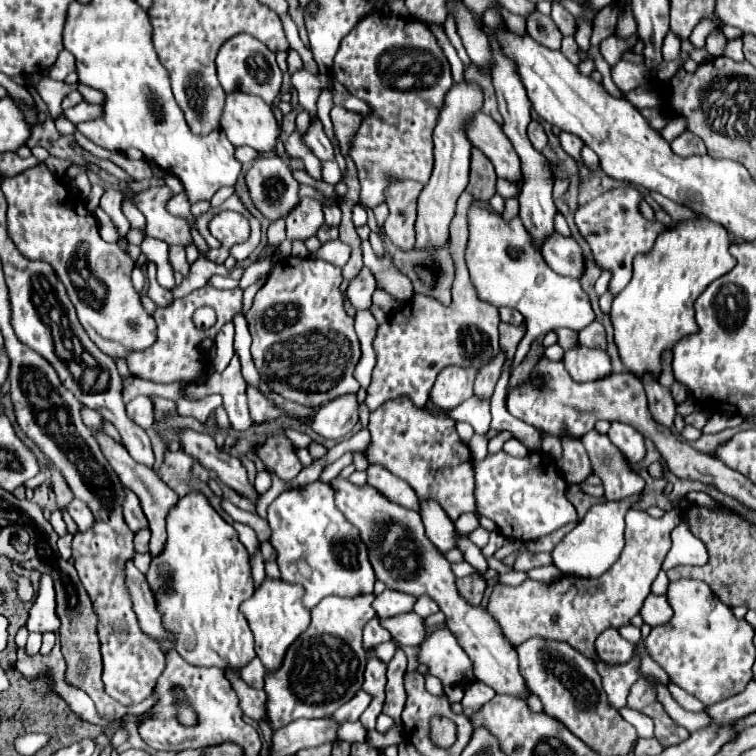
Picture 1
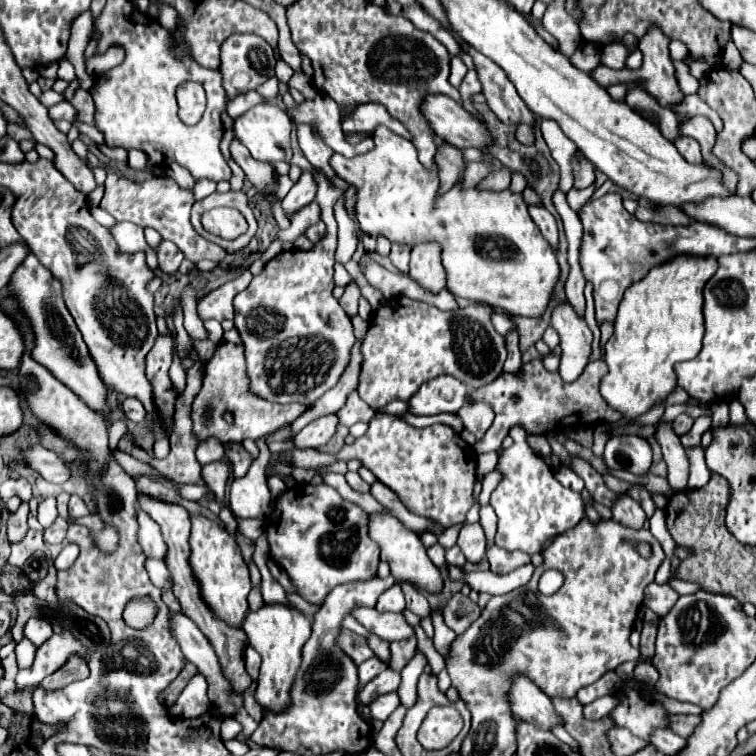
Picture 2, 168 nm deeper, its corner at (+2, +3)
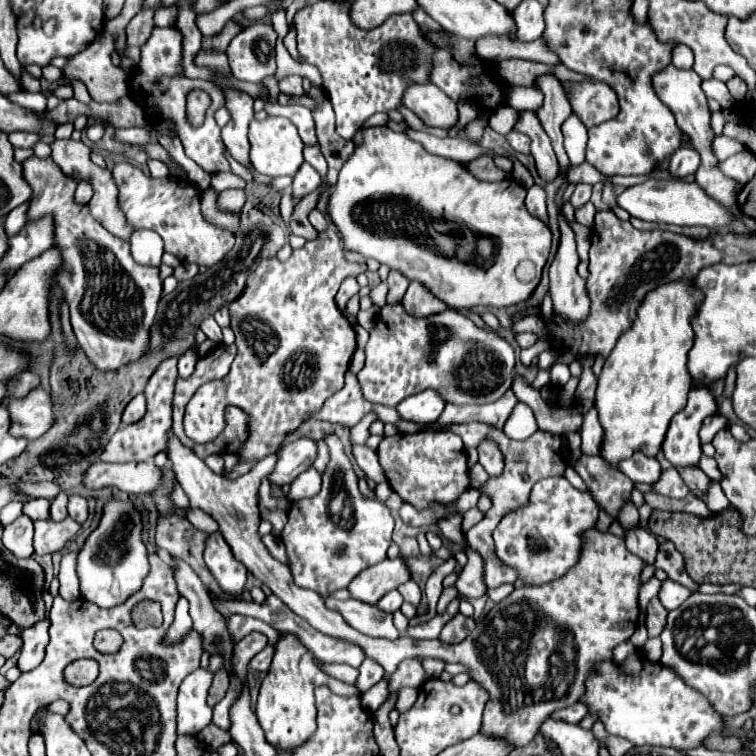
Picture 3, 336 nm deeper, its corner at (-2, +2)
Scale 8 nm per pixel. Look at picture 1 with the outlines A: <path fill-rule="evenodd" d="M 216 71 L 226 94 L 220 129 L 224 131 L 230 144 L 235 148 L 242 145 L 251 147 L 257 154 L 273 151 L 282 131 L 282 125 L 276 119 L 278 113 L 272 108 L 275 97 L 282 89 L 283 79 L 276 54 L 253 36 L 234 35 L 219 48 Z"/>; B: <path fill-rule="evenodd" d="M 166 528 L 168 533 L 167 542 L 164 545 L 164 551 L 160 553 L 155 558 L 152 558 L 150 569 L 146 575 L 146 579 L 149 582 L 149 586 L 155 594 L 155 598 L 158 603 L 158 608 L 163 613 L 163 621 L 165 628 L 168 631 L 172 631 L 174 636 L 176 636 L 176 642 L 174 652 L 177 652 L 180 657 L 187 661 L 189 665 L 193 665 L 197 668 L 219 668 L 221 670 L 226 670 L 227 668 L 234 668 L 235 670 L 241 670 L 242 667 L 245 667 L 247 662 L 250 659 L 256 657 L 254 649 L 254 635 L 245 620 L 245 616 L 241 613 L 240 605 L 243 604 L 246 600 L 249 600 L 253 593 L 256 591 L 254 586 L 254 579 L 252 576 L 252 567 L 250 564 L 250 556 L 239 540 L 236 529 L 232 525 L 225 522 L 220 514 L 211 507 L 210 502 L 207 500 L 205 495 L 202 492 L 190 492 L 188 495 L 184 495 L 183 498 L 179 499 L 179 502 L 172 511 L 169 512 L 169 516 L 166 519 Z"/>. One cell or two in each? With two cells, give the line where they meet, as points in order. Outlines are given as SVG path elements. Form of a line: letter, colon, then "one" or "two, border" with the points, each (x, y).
A: two, border (226, 94), (234, 91), (253, 94), (271, 106)
B: one

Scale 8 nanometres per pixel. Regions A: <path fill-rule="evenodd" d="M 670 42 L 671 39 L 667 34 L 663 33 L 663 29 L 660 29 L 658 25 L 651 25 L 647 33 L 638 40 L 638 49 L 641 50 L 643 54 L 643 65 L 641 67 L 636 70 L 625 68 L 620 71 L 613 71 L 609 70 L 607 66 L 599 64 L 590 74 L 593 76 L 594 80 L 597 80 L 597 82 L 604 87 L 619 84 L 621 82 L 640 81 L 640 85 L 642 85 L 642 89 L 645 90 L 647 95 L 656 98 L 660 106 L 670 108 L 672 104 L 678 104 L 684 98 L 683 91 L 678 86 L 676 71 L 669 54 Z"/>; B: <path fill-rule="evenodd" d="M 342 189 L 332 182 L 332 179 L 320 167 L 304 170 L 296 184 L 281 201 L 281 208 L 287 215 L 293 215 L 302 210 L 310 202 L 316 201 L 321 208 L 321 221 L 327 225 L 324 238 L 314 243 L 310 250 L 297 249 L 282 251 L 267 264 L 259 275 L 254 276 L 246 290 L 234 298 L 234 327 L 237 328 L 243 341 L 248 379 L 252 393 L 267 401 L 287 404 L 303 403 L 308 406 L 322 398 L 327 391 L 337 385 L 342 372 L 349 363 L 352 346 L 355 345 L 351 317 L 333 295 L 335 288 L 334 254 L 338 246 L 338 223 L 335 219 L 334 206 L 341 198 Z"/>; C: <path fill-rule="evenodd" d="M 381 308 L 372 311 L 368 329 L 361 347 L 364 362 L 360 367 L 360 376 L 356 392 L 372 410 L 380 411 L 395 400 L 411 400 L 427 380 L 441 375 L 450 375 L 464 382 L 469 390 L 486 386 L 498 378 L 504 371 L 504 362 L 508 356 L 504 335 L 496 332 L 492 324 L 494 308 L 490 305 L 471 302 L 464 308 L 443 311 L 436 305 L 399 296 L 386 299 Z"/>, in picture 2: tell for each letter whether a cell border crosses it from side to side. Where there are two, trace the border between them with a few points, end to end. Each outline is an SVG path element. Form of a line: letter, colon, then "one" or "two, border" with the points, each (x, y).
A: one
B: two, border (309, 171), (313, 174), (316, 184), (314, 200)
C: one

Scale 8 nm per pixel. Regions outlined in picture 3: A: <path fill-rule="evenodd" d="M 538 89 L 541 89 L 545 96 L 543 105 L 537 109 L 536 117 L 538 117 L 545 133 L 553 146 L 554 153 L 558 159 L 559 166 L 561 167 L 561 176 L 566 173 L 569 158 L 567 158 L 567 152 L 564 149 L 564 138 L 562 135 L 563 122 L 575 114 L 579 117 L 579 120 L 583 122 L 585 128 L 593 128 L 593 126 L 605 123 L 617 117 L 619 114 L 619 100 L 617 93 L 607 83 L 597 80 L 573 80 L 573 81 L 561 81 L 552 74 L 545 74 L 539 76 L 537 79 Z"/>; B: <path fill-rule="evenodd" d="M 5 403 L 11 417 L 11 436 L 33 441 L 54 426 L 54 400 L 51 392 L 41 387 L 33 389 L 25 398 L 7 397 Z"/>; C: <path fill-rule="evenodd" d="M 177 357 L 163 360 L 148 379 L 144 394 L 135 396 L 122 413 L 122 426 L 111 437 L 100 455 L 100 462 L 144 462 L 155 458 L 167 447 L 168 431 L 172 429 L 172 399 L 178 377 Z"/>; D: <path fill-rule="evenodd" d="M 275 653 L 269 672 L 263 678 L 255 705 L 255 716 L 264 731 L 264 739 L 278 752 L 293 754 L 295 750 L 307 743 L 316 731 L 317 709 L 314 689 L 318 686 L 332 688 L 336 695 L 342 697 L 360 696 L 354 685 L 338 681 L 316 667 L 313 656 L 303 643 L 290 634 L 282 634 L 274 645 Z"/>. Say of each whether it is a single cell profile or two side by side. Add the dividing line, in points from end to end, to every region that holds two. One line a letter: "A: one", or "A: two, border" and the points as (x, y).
A: two, border (562, 83), (563, 94), (569, 103), (572, 113)
B: one
C: two, border (144, 394), (145, 411), (142, 416), (134, 422), (123, 425)
D: one

